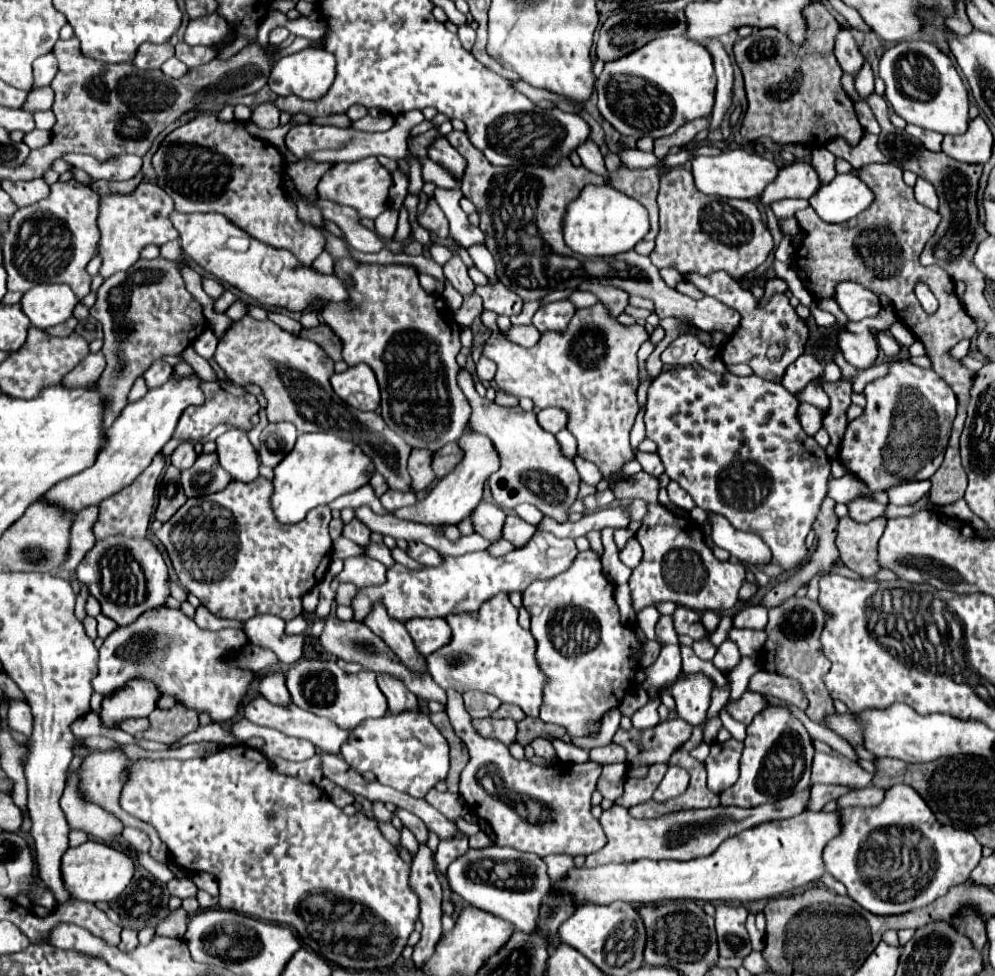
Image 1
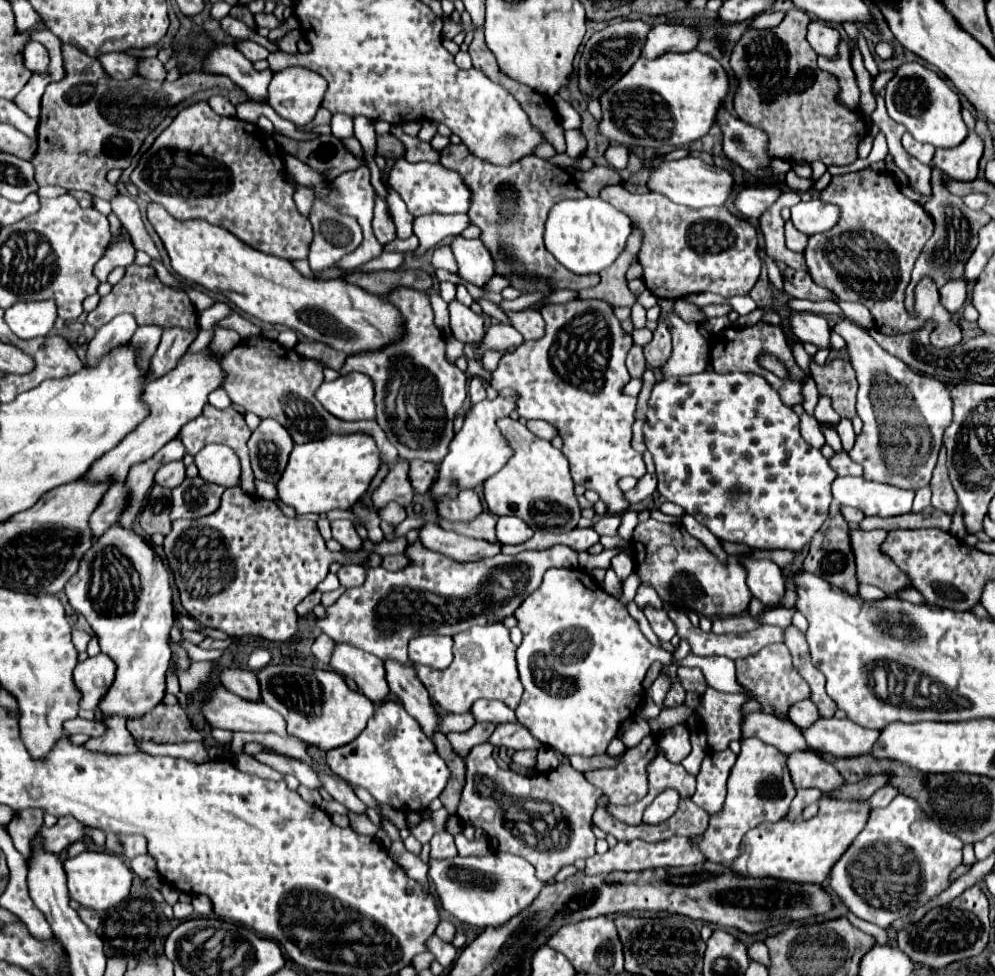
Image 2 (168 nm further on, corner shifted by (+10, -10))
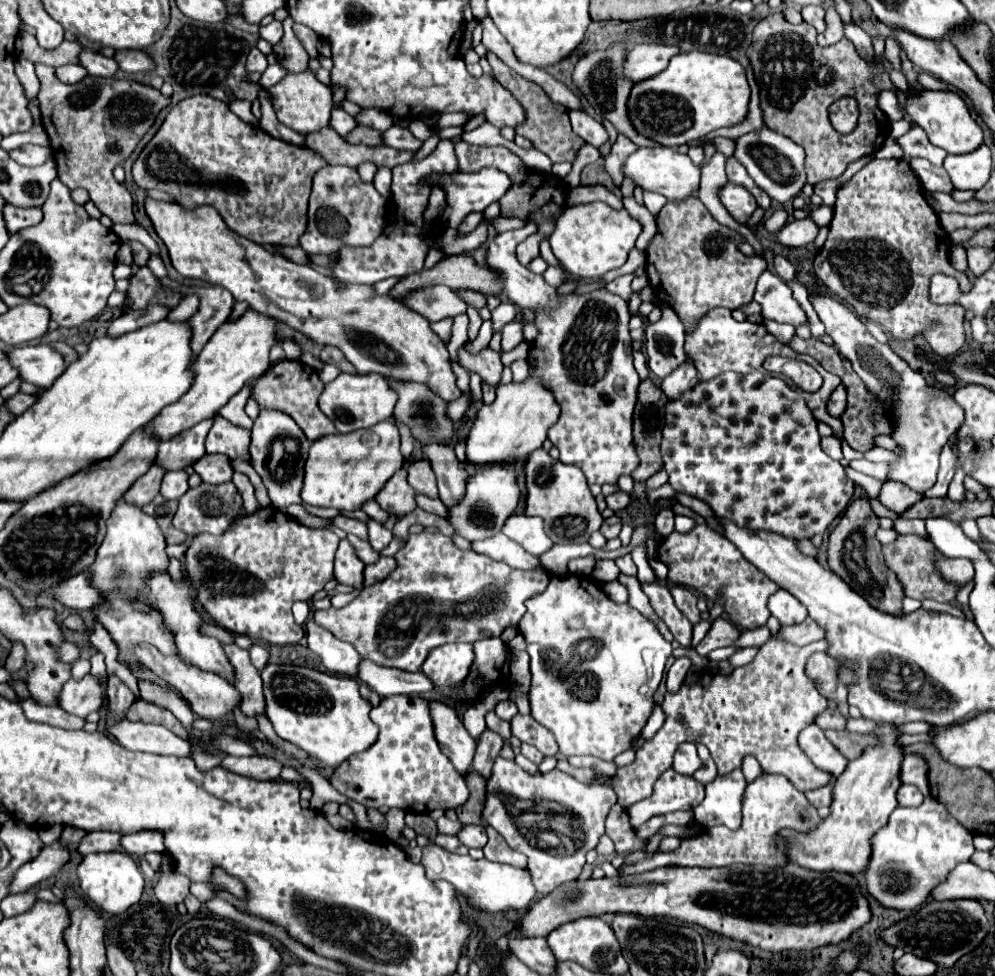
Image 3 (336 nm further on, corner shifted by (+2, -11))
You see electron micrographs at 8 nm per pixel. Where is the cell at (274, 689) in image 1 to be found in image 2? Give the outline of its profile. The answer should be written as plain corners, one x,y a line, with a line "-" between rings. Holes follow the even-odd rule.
236,666
222,668
220,682
226,690
230,690
246,700
252,700
252,702
260,700
260,684
258,684
256,672
252,672
252,670
236,668

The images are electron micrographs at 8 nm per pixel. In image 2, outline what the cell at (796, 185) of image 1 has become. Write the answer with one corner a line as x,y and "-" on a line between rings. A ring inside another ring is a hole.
742,186
734,192
734,208
744,218
760,218
762,212
780,196
776,188
752,188

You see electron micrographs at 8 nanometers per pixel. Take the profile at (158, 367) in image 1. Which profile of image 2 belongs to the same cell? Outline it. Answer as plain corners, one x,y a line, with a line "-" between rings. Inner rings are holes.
180,328
164,330
160,346
158,346
156,354
152,356
152,364
150,364
152,372
150,372
148,380
170,372
178,364
178,360
188,352
188,348
196,336
198,336
198,332
188,332
188,330
180,330

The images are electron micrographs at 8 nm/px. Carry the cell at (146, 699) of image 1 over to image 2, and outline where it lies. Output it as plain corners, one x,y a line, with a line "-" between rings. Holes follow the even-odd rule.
110,526
100,540
94,540
92,548
84,554
78,572
68,580
64,592
72,608
82,614
100,640
100,648
112,660
116,660
116,678
108,694
100,700
100,710
110,714
120,714
124,718
142,716
152,706
160,704
166,692
166,670
170,662
170,630
174,624
172,612
172,590
170,574
162,558
152,550
152,546
134,530
122,530
122,526

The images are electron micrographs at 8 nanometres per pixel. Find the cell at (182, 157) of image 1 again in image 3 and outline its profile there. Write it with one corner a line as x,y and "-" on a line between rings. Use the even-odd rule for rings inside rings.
204,93
184,99
172,107
160,131
136,159
132,175
138,187
146,191
166,191
176,203
180,203
180,207
196,209
200,205
214,205
232,231
254,243
298,247
300,237
308,227
308,197
312,175
324,165
324,159
312,155
312,151
274,139
264,129
244,123
228,109
228,103

